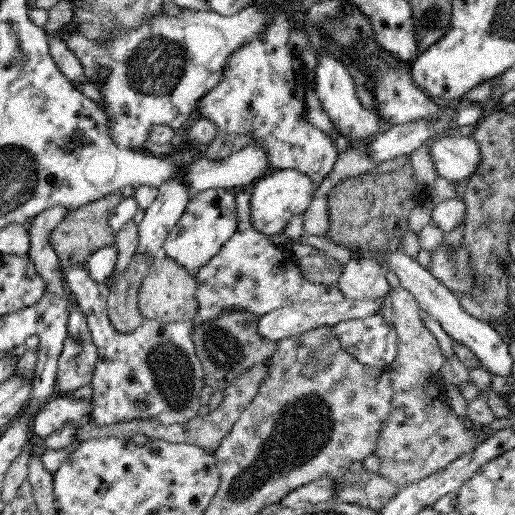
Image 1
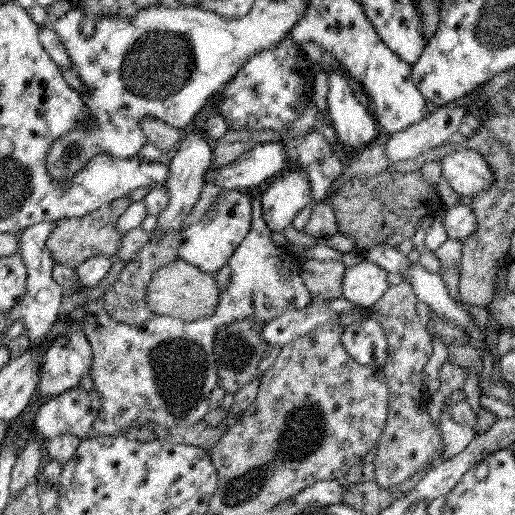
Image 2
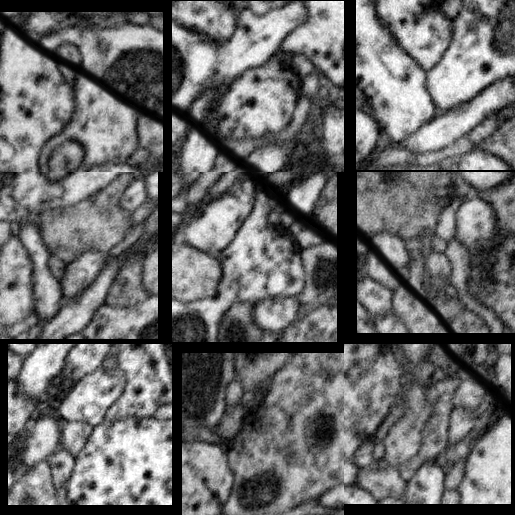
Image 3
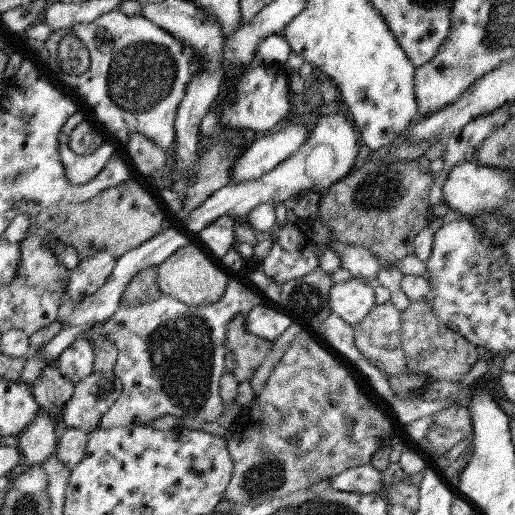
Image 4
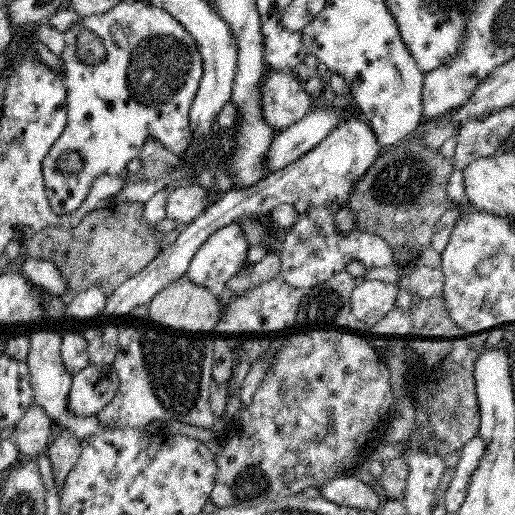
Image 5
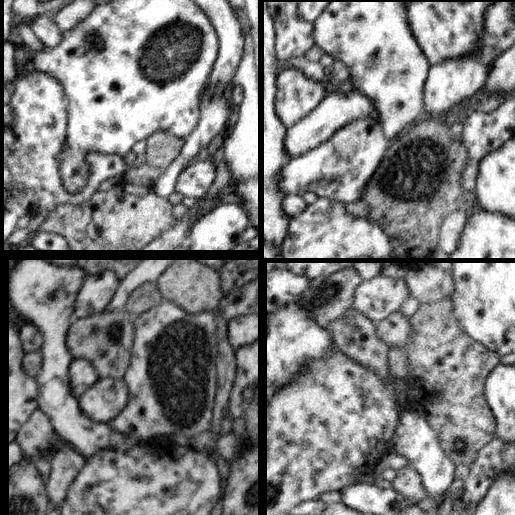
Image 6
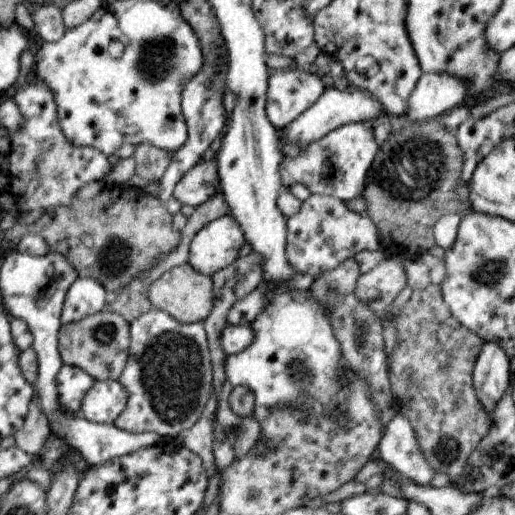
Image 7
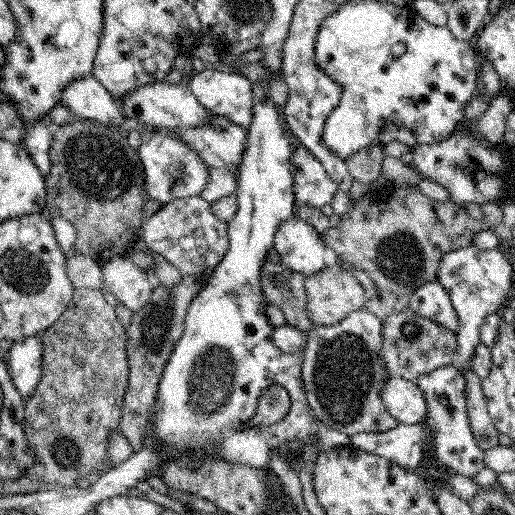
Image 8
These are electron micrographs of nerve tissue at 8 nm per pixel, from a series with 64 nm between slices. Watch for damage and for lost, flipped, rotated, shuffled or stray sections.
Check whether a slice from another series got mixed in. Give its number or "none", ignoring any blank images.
none

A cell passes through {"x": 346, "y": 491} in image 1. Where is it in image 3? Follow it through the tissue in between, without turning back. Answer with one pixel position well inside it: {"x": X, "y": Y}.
{"x": 388, "y": 483}

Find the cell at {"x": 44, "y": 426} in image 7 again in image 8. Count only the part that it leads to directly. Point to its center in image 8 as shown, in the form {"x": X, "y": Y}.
{"x": 486, "y": 436}

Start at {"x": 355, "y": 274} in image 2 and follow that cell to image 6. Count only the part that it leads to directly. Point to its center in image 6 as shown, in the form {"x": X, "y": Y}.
{"x": 379, "y": 297}

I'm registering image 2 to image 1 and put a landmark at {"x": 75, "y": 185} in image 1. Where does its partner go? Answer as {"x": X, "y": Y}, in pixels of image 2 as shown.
{"x": 73, "y": 196}

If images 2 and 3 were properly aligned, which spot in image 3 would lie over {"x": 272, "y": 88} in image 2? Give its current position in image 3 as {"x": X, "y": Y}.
{"x": 257, "y": 100}

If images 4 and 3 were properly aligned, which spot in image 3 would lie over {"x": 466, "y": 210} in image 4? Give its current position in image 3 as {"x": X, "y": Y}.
{"x": 489, "y": 190}

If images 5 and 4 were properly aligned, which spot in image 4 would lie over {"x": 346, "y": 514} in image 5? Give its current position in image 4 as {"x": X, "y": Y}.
{"x": 364, "y": 505}

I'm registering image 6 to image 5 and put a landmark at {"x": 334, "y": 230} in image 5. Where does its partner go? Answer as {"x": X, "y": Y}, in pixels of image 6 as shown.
{"x": 340, "y": 221}

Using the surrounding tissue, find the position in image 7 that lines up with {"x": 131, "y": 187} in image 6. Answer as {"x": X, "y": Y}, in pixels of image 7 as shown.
{"x": 124, "y": 194}

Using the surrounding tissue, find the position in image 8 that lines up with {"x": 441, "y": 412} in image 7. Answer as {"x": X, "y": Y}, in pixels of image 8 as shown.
{"x": 73, "y": 412}

